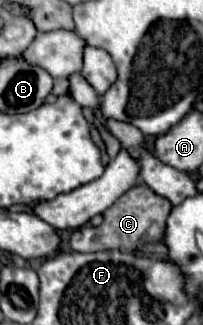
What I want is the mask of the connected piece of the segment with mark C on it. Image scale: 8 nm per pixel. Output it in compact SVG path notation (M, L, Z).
M139 184L129 188L111 208L103 212L101 226L81 226L73 230L69 240L71 250L75 252L99 252L99 250L123 250L123 252L137 252L141 246L151 242L161 242L165 236L165 222L171 212L171 202L157 196L149 186Z

